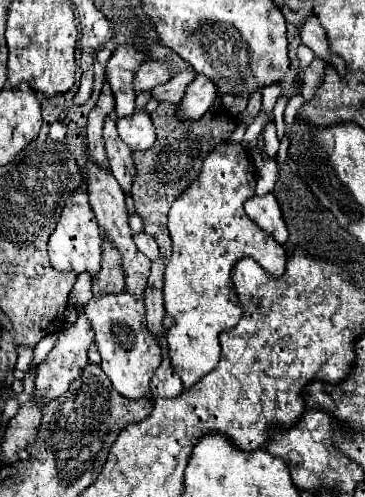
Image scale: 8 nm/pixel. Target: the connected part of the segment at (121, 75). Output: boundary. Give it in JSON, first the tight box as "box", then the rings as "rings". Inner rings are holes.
{"box":[106,45,146,119],"rings":[[[120,45],[114,53],[112,59],[106,65],[106,79],[110,83],[116,107],[114,107],[114,117],[122,119],[124,115],[134,113],[134,89],[132,89],[132,77],[138,69],[138,65],[146,59],[144,51],[138,51],[134,45]]]}

